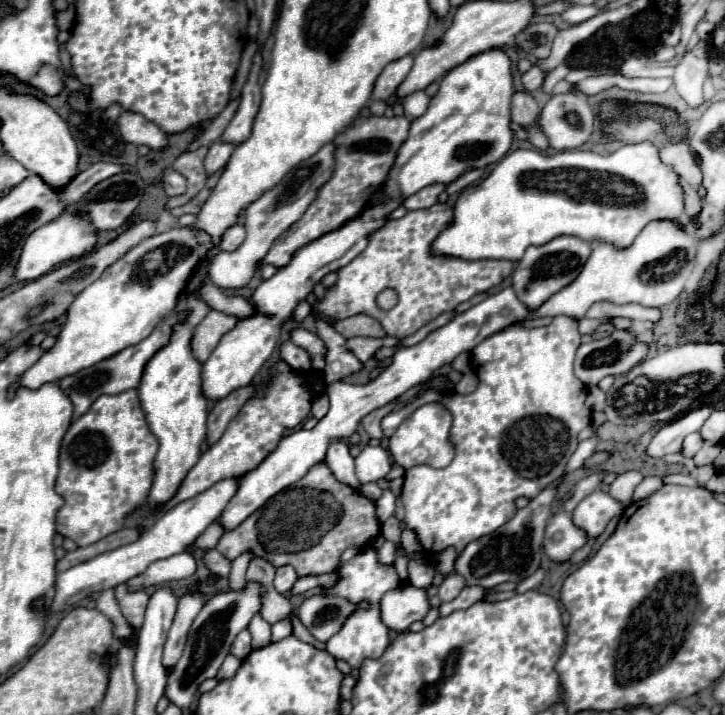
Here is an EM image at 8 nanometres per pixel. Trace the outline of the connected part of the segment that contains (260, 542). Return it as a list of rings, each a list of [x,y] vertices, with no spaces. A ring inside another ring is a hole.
[[[321,462],[293,488],[279,492],[237,528],[225,532],[217,550],[231,560],[251,550],[253,556],[263,556],[275,566],[291,564],[297,576],[309,576],[333,572],[339,556],[347,548],[363,552],[379,534],[381,522],[375,516],[375,502],[359,490],[335,480],[331,470]]]

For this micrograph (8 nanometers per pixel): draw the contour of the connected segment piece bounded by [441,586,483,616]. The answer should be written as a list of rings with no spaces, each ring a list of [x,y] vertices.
[[[465,586],[455,600],[441,604],[441,616],[447,616],[447,614],[451,614],[455,610],[469,608],[471,604],[479,602],[481,598],[483,598],[483,588],[481,586]]]

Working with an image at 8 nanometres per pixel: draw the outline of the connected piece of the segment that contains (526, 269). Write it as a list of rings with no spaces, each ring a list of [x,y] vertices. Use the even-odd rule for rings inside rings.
[[[557,236],[543,246],[529,246],[511,276],[517,298],[531,310],[539,308],[551,294],[555,294],[565,284],[575,280],[575,276],[581,272],[581,268],[585,264],[585,260],[589,258],[589,254],[591,254],[589,242],[583,242],[575,236]]]

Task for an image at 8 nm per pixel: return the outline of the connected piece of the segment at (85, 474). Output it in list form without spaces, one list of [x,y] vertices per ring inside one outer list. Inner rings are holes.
[[[127,390],[115,396],[109,394],[99,396],[91,404],[89,412],[69,426],[61,444],[59,476],[57,476],[55,492],[63,496],[65,506],[57,512],[57,532],[65,538],[71,538],[77,546],[89,546],[121,530],[125,526],[125,514],[137,510],[147,500],[155,476],[153,462],[155,462],[157,448],[159,442],[147,426],[137,390]]]

